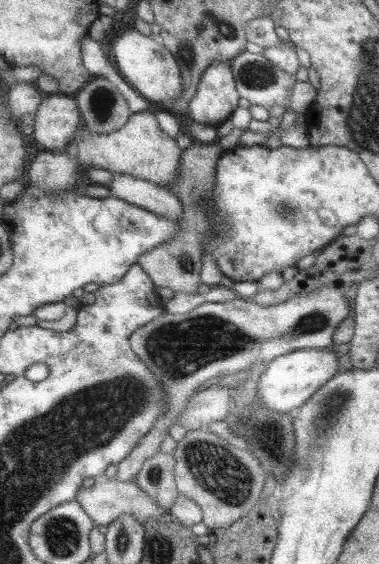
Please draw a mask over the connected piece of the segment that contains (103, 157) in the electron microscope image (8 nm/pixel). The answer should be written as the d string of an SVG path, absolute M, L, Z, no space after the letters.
M148 110L132 113L124 126L106 134L93 133L82 124L71 140L69 148L47 151L36 156L26 169L27 186L49 192L76 191L86 170L103 168L111 173L132 175L167 188L167 184L174 180L182 160L183 151L178 147L176 139L159 127L156 115Z

